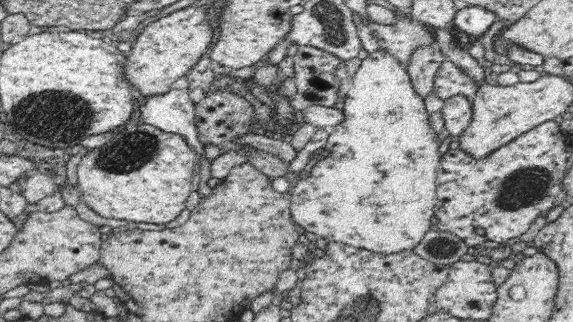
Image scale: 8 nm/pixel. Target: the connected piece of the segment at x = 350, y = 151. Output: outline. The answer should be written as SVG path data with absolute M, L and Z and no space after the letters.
M378 50L369 53L369 56L362 61L357 72L351 77L352 89L348 91L344 98L344 119L341 124L329 129L329 137L326 142L326 149L329 150L329 156L321 159L312 167L310 176L306 179L293 182L289 190L290 206L289 212L293 216L293 222L305 228L305 232L317 234L321 236L327 244L334 242L343 242L355 248L365 248L371 252L381 252L381 254L393 254L393 252L401 252L401 250L413 251L421 242L424 234L431 227L431 217L434 216L434 208L436 204L436 176L438 168L441 164L439 157L438 134L431 129L429 122L431 117L427 116L423 99L415 93L415 89L411 87L411 79L405 68L401 67L401 63L395 57L389 55L387 51Z

